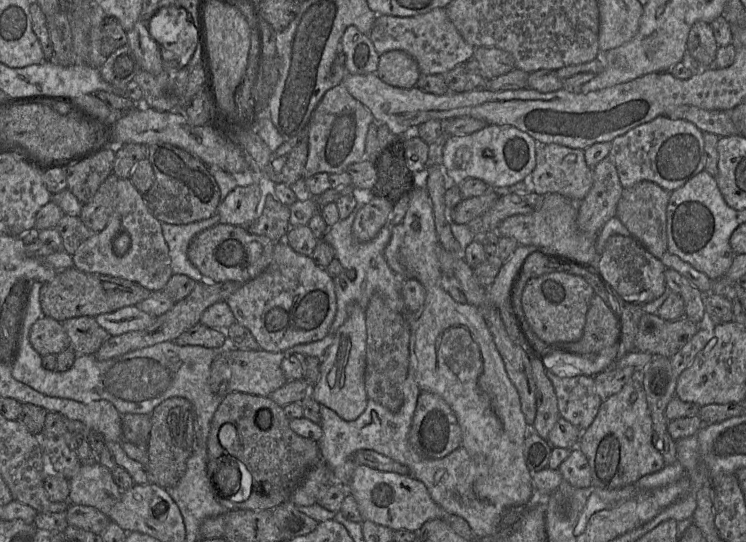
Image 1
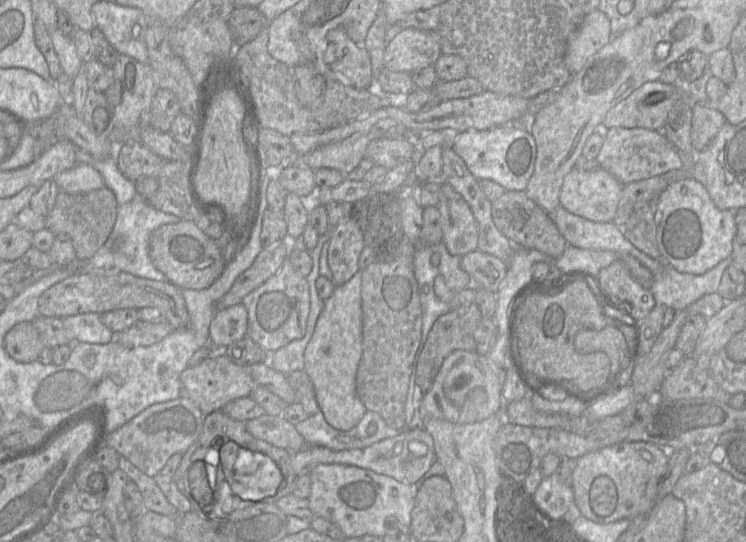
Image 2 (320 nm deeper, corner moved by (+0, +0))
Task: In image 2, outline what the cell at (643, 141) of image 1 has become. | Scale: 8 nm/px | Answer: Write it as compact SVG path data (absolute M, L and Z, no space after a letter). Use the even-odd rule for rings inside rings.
M610 128L596 159L600 168L613 175L622 185L683 168L681 153L674 144L662 131L648 128Z

